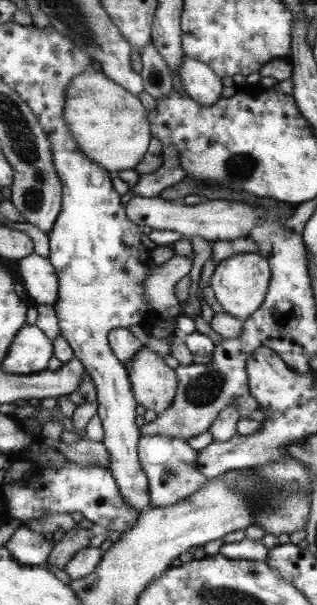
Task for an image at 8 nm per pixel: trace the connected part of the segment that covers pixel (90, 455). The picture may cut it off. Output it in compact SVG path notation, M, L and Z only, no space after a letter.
M82 438L73 445L60 442L60 445L54 449L62 454L67 461L77 465L97 465L101 468L109 468L109 456L104 443L95 443Z

